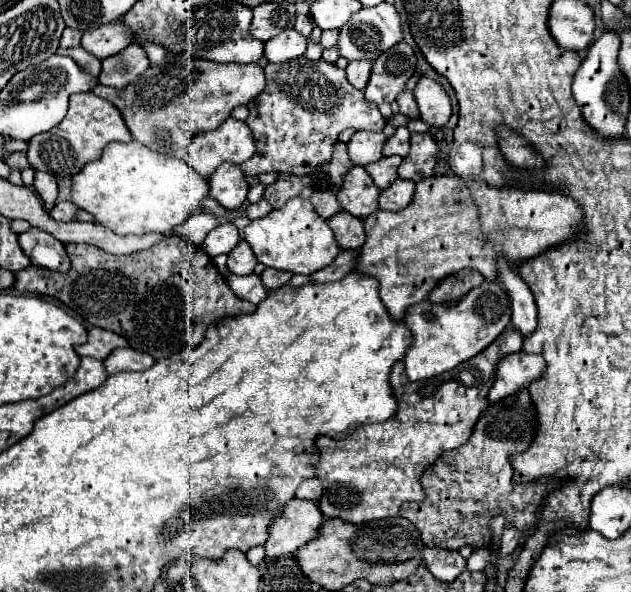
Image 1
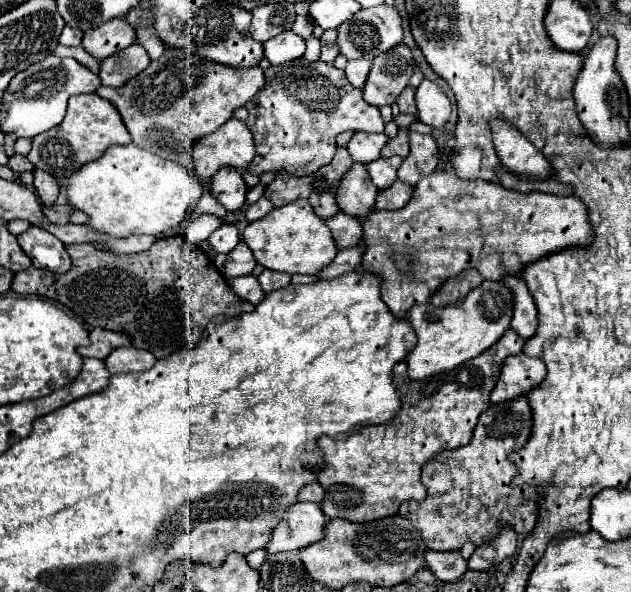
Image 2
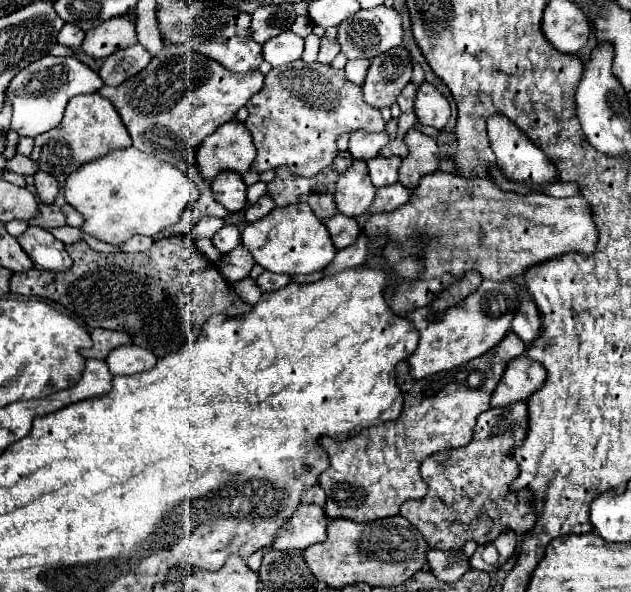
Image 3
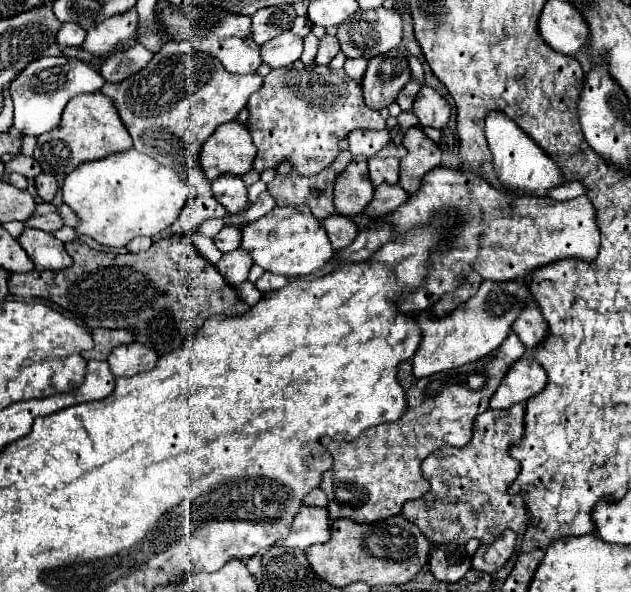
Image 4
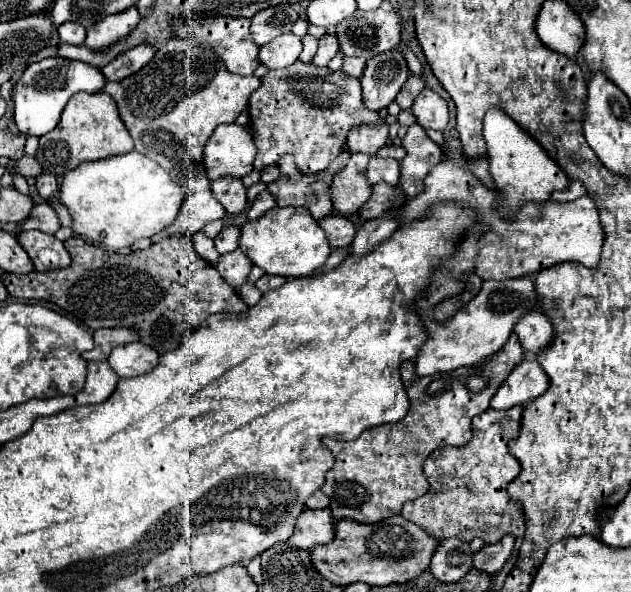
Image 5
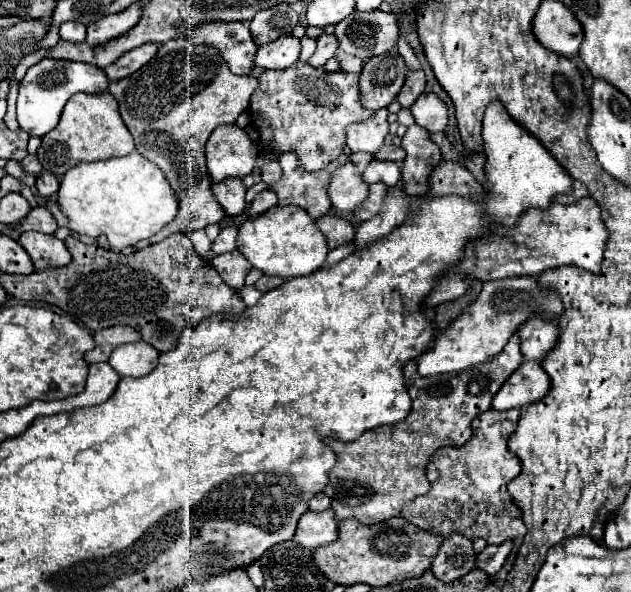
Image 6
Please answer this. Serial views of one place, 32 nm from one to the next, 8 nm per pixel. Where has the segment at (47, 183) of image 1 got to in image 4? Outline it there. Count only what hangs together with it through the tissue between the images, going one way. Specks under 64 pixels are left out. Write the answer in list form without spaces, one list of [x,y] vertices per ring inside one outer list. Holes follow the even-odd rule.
[[[40,174],[40,176],[36,176],[36,190],[44,202],[52,202],[52,198],[58,190],[58,182],[52,174]]]

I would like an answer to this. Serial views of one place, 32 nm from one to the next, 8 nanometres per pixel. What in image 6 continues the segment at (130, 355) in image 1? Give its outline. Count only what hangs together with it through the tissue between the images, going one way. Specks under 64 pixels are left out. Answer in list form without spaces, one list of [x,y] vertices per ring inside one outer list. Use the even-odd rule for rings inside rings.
[[[144,340],[118,346],[114,348],[110,356],[110,366],[120,374],[120,376],[144,376],[152,372],[158,366],[158,356],[160,352],[152,348],[150,344],[144,344]]]

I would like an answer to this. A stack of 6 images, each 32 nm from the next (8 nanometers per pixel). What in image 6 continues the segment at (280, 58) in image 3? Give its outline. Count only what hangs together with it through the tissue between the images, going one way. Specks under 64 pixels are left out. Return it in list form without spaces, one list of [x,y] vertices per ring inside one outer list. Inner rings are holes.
[[[282,36],[278,40],[274,40],[274,44],[266,44],[260,46],[256,56],[254,56],[254,64],[260,68],[288,68],[298,60],[300,54],[300,40],[294,36]]]

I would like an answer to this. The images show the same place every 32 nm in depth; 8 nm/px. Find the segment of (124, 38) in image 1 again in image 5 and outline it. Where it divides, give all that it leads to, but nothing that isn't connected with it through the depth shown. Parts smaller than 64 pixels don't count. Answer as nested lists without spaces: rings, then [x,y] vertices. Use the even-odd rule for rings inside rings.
[[[136,6],[128,8],[118,16],[106,16],[106,20],[100,20],[98,24],[90,26],[86,44],[90,50],[104,50],[114,42],[126,38],[138,26],[138,22],[140,22],[140,14]]]

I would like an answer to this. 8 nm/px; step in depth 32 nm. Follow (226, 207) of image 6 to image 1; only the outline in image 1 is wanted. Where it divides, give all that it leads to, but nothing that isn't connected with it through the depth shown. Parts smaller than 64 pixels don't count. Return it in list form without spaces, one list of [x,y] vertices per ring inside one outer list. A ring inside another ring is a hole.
[[[222,164],[214,176],[210,176],[210,196],[218,200],[226,210],[236,210],[244,204],[248,194],[248,182],[240,168],[234,164]]]

